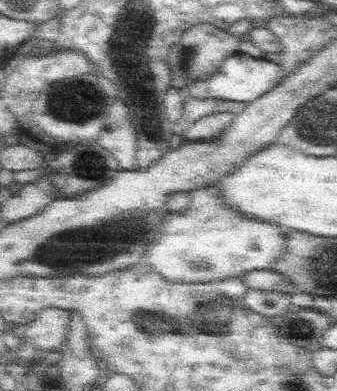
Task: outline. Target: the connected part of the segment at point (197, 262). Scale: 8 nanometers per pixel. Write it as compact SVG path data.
M218 188L192 190L190 208L186 214L170 214L168 224L164 222L158 240L150 244L148 266L158 272L169 283L188 282L216 283L229 278L272 269L276 261L286 253L286 234L278 224L266 224L262 220L235 211L222 200Z

